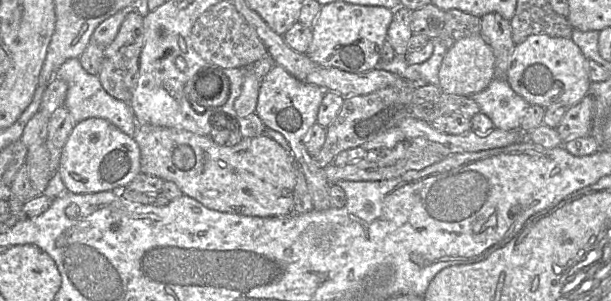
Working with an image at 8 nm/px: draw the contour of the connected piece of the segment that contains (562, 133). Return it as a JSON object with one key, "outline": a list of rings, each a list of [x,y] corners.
{"outline":[[[588,94],[580,103],[567,108],[556,128],[563,143],[575,138],[591,135],[593,111],[594,100]]]}

